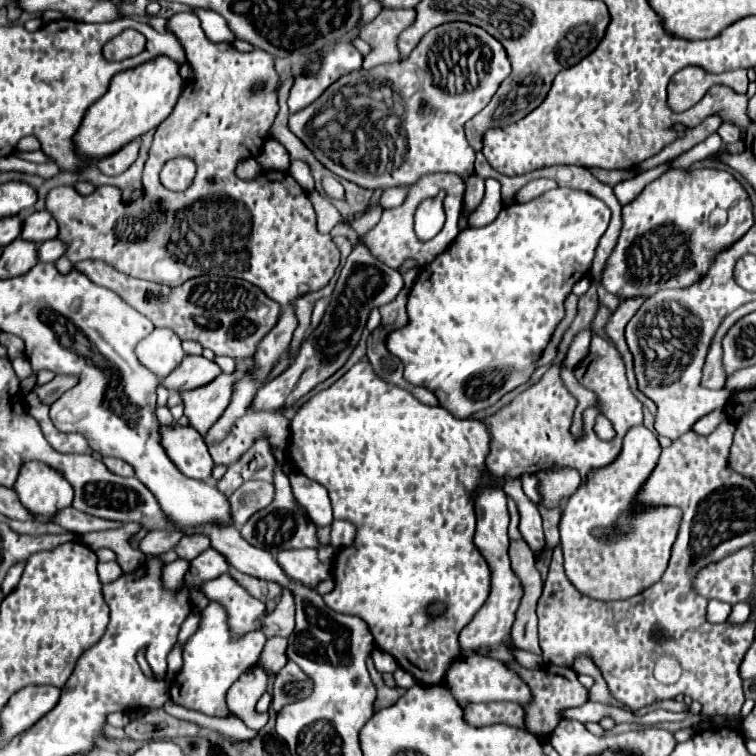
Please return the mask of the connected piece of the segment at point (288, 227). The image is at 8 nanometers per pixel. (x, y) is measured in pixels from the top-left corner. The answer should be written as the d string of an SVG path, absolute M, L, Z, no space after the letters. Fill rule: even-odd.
M194 12L174 14L168 20L166 30L180 40L196 80L186 86L172 114L154 132L154 142L142 174L144 196L140 200L124 202L122 192L114 186L98 186L90 196L80 196L72 186L60 186L48 192L46 210L58 220L58 238L68 246L66 258L72 264L88 258L104 260L124 274L168 286L178 286L204 274L234 276L252 282L280 306L290 306L296 298L316 292L330 282L340 264L340 252L330 234L320 234L316 230L312 202L308 200L306 190L302 190L288 171L284 174L273 170L269 171L269 178L259 174L252 180L240 180L234 174L236 164L242 158L258 154L278 114L278 74L274 70L274 56L258 48L250 54L242 54L232 44L212 44L204 36L200 18ZM256 82L264 82L266 86L260 92L252 92L250 88ZM176 156L194 158L198 164L196 178L184 192L164 188L158 178L164 162Z

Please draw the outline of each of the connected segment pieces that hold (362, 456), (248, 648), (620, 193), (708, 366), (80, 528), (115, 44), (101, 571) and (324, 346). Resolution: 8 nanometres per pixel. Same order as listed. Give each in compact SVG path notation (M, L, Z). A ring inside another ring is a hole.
M358 362L336 384L332 384L328 390L316 394L308 404L304 404L296 412L290 428L292 428L292 438L290 438L288 458L292 460L294 468L300 474L306 474L308 478L312 478L312 480L316 480L316 482L320 482L322 486L328 488L328 494L330 494L330 500L332 500L332 508L334 508L334 518L350 520L358 528L354 546L342 548L340 554L336 556L336 562L334 562L336 590L332 590L330 594L324 596L326 606L330 606L332 610L342 612L342 614L360 616L368 624L368 628L374 630L376 646L380 650L386 650L388 654L392 654L398 660L398 664L416 678L416 682L442 684L450 664L460 654L460 650L458 650L458 634L460 634L460 630L482 608L482 604L486 602L488 592L490 592L490 570L488 570L488 564L482 558L482 554L476 548L476 544L472 542L474 540L474 528L476 528L476 514L474 514L474 506L470 504L470 502L474 502L478 488L482 488L482 486L503 488L505 483L503 479L497 479L502 477L497 477L490 472L486 468L486 462L484 462L488 452L490 452L490 432L488 432L488 428L482 422L474 420L474 418L464 418L464 420L454 418L444 408L422 404L408 390L404 390L400 386L394 386L394 384L388 384L386 380L382 382L382 378L374 372L370 362ZM432 602L444 602L448 606L448 610L442 616L432 618L432 616L426 614L426 608Z
M210 602L202 612L202 618L204 622L200 624L200 630L184 646L184 666L170 686L170 698L174 704L182 704L208 716L228 716L228 706L224 700L226 692L244 670L258 664L266 638L264 634L248 632L242 638L234 640L230 636L228 614L218 602Z
M671 160L648 171L641 172L642 174L638 174L634 178L617 184L613 189L620 204L625 206L632 202L646 184L649 184L670 169L670 163Z
M718 328L714 340L712 340L712 346L710 346L710 352L706 356L706 364L704 364L704 376L702 376L702 384L706 388L714 388L714 390L720 390L724 388L726 384L726 372L724 372L724 366L722 366L722 338L726 334L726 328Z
M68 506L64 510L58 510L52 518L54 524L62 526L64 530L70 530L78 536L82 534L88 534L88 532L94 532L94 530L104 530L104 528L116 528L116 526L122 526L118 522L110 522L110 520L104 520L104 518L96 518L96 516L90 516L90 514L84 514L84 512L78 512L76 508Z
M128 29L116 38L112 38L103 47L102 53L106 60L124 60L124 58L140 54L142 48L144 48L144 35L136 30Z
M100 562L98 564L98 576L100 576L100 580L104 584L120 578L120 574L122 574L122 570L120 570L120 566L116 562Z
M358 244L352 250L352 254L348 256L348 260L340 272L340 278L338 278L334 294L330 298L328 310L324 312L318 328L314 328L310 332L310 336L302 342L302 348L298 350L294 362L292 362L290 354L286 352L274 364L268 378L264 380L266 384L256 390L250 408L252 410L280 410L282 406L294 406L312 388L316 388L320 382L324 382L334 372L338 372L350 358L352 350L356 348L370 310L380 308L386 302L392 302L392 298L396 298L396 294L402 290L402 286L404 286L404 280L398 270L394 270L394 268L386 266L384 262L380 262L378 258L374 258L372 252L364 244ZM290 362L292 362L292 366L290 366Z

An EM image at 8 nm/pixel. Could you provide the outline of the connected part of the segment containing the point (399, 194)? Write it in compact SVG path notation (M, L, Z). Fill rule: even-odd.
M386 188L382 190L378 204L382 210L390 210L400 206L406 200L406 196L408 196L408 188Z

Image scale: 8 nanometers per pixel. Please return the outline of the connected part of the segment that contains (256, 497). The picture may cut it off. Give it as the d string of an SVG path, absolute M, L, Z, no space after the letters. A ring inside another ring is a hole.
M250 480L242 484L228 500L232 504L234 528L240 530L252 514L266 508L268 502L274 500L274 484L264 480Z

